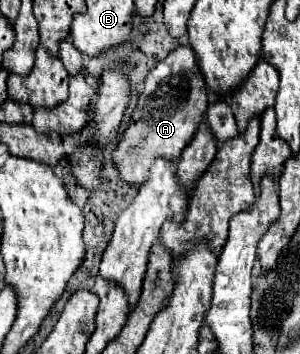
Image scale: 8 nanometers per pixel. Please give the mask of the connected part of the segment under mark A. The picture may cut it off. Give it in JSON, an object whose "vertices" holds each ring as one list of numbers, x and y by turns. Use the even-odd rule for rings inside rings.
{"vertices":[[177,46,163,62,149,70,145,88,139,94,137,108,131,116,131,124,121,136,117,150,113,152,113,162,117,164,121,178,131,184,141,184,147,180,147,168,151,168,151,160,155,160,155,156,177,158,191,142,195,128,199,128,207,104,205,80,199,70,195,52,191,46]]}

